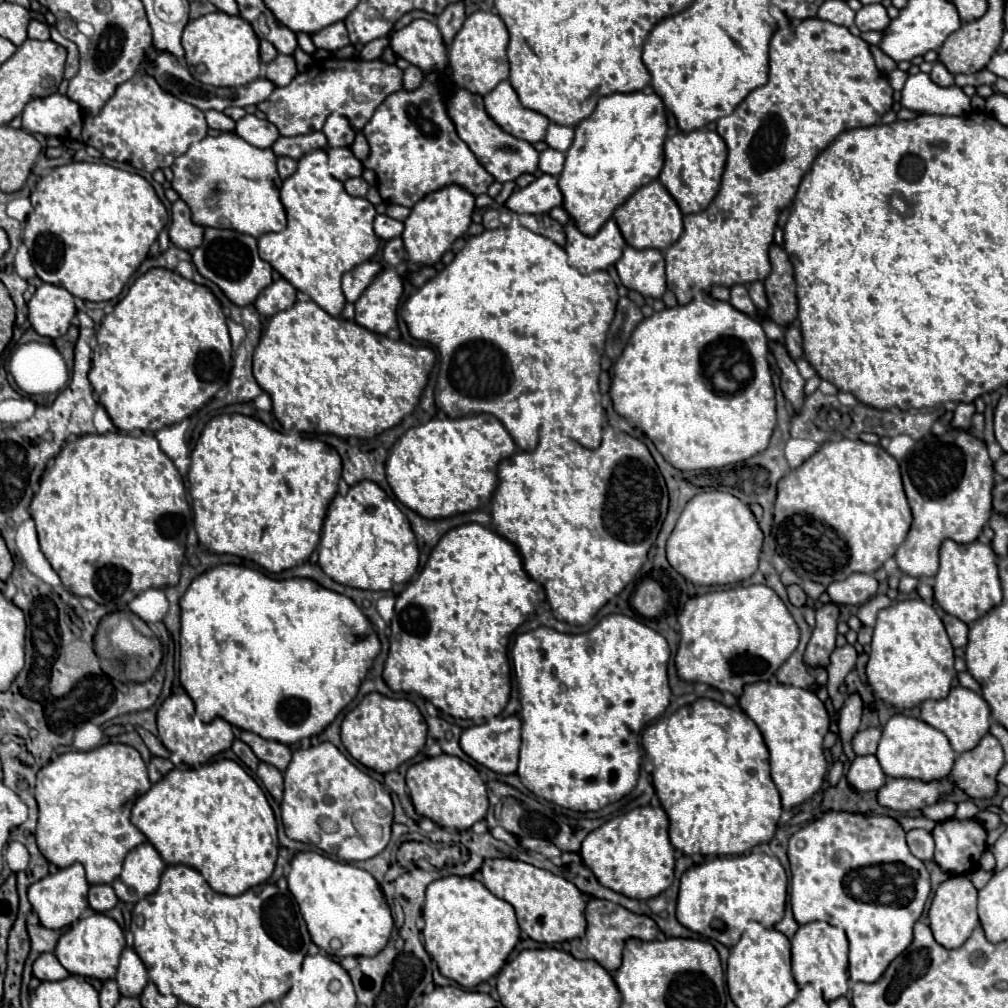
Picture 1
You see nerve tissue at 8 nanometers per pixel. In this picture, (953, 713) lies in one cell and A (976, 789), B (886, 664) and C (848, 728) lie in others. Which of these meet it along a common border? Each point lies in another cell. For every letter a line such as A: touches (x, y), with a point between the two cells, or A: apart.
A: touches (974, 746)
B: touches (936, 699)
C: apart

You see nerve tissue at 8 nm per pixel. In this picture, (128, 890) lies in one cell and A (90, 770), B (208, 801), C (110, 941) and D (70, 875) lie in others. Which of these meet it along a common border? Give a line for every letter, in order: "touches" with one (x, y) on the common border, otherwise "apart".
A: touches (124, 860)
B: touches (157, 851)
C: apart
D: apart

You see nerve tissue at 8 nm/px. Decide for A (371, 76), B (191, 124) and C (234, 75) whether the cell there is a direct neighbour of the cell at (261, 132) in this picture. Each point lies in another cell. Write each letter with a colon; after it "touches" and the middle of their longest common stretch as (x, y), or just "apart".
A: touches (274, 125)
B: apart
C: apart

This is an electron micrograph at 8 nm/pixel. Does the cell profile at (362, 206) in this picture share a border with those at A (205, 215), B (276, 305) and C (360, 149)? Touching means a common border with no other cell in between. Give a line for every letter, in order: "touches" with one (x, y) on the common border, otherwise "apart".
A: touches (285, 214)
B: touches (288, 281)
C: apart

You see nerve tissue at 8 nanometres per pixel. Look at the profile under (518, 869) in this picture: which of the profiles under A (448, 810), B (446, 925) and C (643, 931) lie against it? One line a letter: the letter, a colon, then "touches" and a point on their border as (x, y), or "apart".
A: apart
B: touches (501, 898)
C: touches (585, 922)

